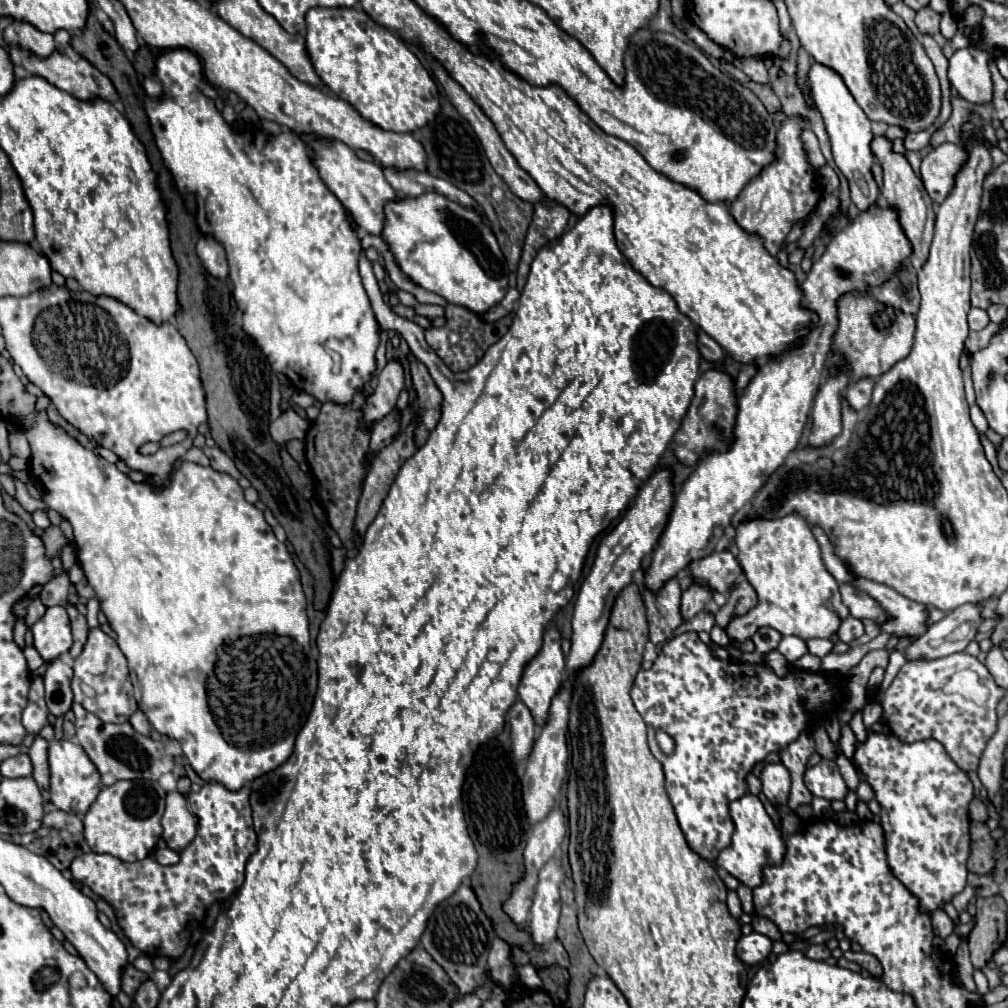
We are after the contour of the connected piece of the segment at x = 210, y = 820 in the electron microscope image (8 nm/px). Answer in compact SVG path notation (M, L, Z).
M206 783L198 793L190 793L186 799L188 799L188 809L198 817L198 833L194 841L180 853L178 865L164 867L152 857L126 863L112 855L86 853L72 861L70 865L72 877L82 885L88 885L98 897L106 899L112 907L118 909L118 923L136 949L140 949L150 957L166 955L170 959L178 959L184 953L192 931L204 919L208 907L214 901L228 899L244 883L246 863L252 857L252 853L256 853L256 843L258 843L252 827L252 811L250 811L248 795L250 795L248 787L230 791L220 783Z

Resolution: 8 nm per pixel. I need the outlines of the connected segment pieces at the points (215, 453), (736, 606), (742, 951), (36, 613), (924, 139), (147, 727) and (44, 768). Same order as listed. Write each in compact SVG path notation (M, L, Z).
M214 445L214 447L204 447L202 451L206 453L206 457L210 459L210 465L212 465L216 471L224 471L224 473L232 475L234 479L240 479L240 477L242 477L242 475L238 473L238 469L234 467L232 459L230 459L218 445Z
M746 579L738 581L734 585L734 589L730 591L726 605L716 611L716 625L720 625L722 629L728 627L728 621L732 621L732 617L742 617L754 605L756 605L756 591L752 589L752 585Z
M750 933L750 935L740 937L738 947L736 947L736 955L746 965L762 963L770 955L770 951L772 951L772 941L760 933Z
M34 597L32 601L30 601L30 605L28 605L28 613L26 613L26 625L28 627L32 627L42 615L44 615L44 611L46 611L46 605L40 601L40 597Z
M922 129L920 133L908 133L906 139L904 139L904 145L906 145L906 149L920 151L930 143L930 137L932 137L932 133L926 131L926 129Z
M136 711L136 713L130 717L130 725L132 725L138 733L142 733L142 735L150 735L150 731L152 731L152 725L148 723L148 719L146 719L146 715L144 715L142 711Z
M36 735L28 755L32 759L32 765L34 765L34 779L44 795L44 799L48 799L48 759L46 759L46 751L48 751L48 741L40 735Z

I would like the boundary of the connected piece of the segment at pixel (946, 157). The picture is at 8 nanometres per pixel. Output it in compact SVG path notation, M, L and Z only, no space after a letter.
M942 143L924 157L920 177L934 203L940 205L946 199L946 195L954 189L956 173L960 173L966 161L968 151L964 149L964 145L956 143Z

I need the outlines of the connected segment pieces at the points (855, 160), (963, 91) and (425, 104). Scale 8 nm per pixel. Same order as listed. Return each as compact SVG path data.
M812 61L810 71L808 71L808 85L810 85L810 93L812 93L814 103L816 103L818 111L822 113L826 131L830 135L834 161L850 183L852 203L860 211L864 211L866 207L876 203L876 199L880 195L880 189L874 183L872 173L870 173L870 167L872 167L872 161L874 161L874 155L870 151L870 141L872 141L870 119L860 109L860 105L854 101L852 93L848 93L848 87L844 85L844 79L834 69L828 69L826 65L820 65L818 61Z
M976 47L958 49L950 57L948 79L952 87L970 103L984 105L994 99L994 85L988 71L988 51L980 51Z
M344 7L310 9L306 13L306 51L322 83L336 97L348 101L364 119L368 119L372 125L384 131L412 133L416 129L422 129L440 111L438 87L432 81L430 73L424 69L424 65L418 61L418 57L404 45L402 39L398 39L392 31L372 21L364 11Z

